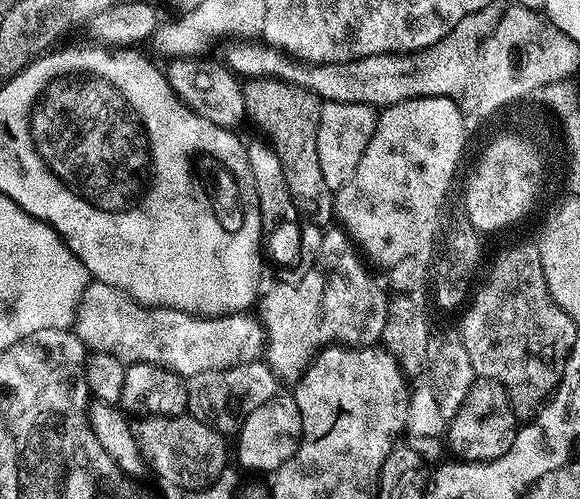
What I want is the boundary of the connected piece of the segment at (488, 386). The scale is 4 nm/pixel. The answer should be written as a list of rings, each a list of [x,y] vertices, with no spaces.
[[[480,378],[474,380],[456,407],[457,413],[447,424],[447,448],[457,455],[454,457],[465,462],[494,460],[509,449],[519,421],[513,414],[507,394],[495,382]]]

